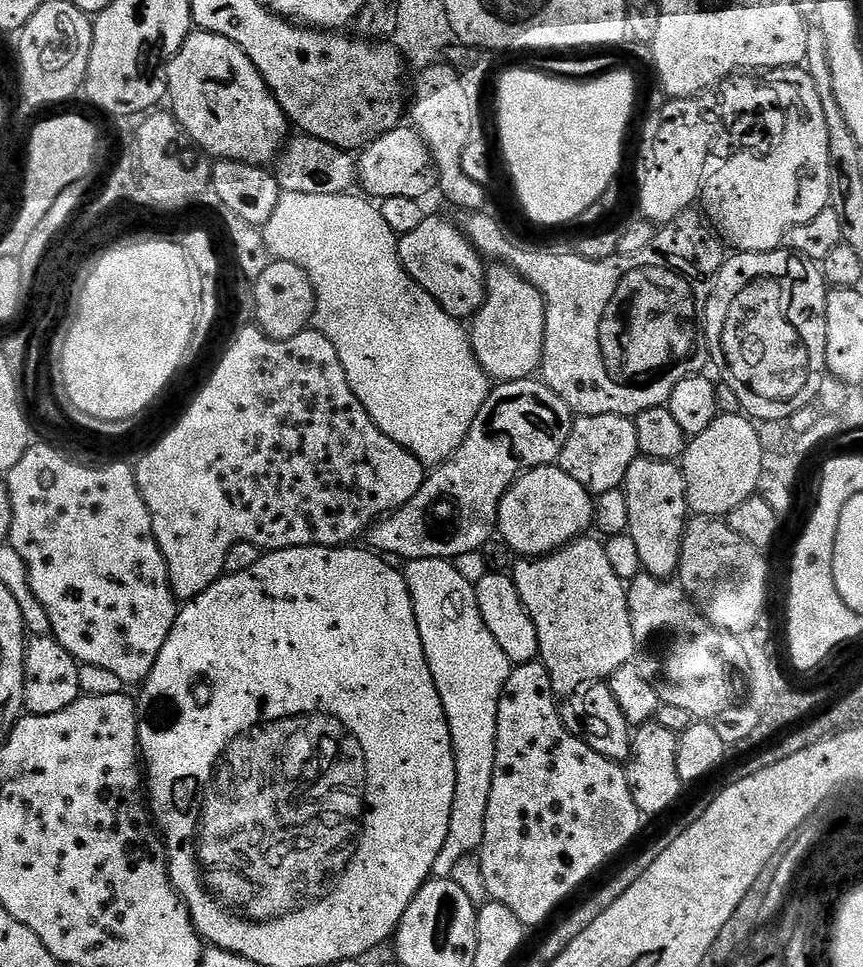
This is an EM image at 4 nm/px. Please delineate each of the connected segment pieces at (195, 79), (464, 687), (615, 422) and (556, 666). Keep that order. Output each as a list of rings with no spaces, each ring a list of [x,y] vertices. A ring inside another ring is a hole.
[[[199,30],[188,35],[179,48],[180,53],[166,64],[166,92],[170,100],[172,96],[170,111],[188,133],[188,139],[216,160],[241,160],[244,164],[261,166],[275,161],[289,135],[290,121],[280,109],[275,96],[268,91],[268,85],[264,83],[260,71],[253,66],[247,54],[225,36]]]
[[[409,560],[402,568],[402,575],[408,584],[408,593],[414,606],[426,662],[430,666],[430,674],[434,678],[448,719],[452,750],[456,754],[456,789],[450,814],[450,830],[438,861],[439,867],[444,867],[444,870],[451,870],[459,860],[475,853],[484,837],[486,806],[490,798],[496,761],[496,715],[502,689],[514,667],[482,622],[482,614],[476,605],[473,581],[468,581],[456,567],[457,565],[450,560]]]
[[[582,416],[571,425],[558,467],[587,488],[589,493],[599,494],[620,488],[626,470],[637,458],[636,425],[629,417]]]
[[[577,538],[556,552],[549,552],[547,556],[517,559],[516,569],[510,572],[524,609],[534,622],[534,630],[538,634],[539,659],[552,679],[553,691],[558,694],[607,681],[638,652],[630,622],[625,581],[614,574],[614,566],[610,566],[610,558],[606,558],[604,544],[584,539],[588,538]]]

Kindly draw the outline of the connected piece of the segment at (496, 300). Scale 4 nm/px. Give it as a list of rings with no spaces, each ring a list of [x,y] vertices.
[[[489,267],[486,272],[486,295],[484,303],[476,309],[471,317],[472,332],[470,328],[470,343],[472,354],[480,364],[485,376],[496,382],[510,380],[526,380],[533,375],[532,372],[541,367],[544,355],[544,299],[540,291],[529,284],[523,276],[517,276],[511,267]]]

